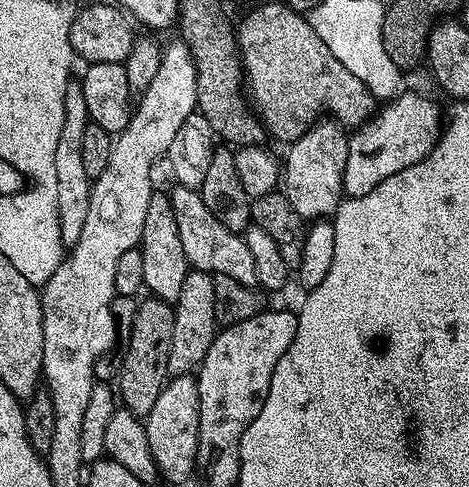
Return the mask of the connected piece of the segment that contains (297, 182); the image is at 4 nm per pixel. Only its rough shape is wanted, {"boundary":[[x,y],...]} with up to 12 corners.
{"boundary":[[348,131],[290,143],[281,190],[304,220],[339,209]]}

